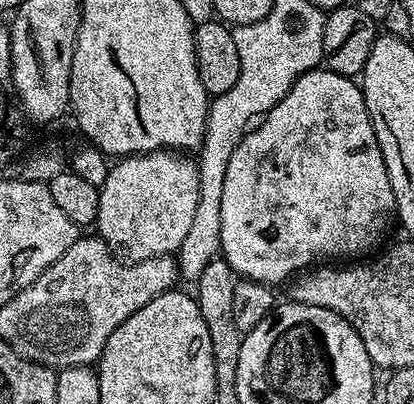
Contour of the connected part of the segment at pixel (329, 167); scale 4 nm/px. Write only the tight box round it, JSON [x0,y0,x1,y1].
[219,67,395,287]

